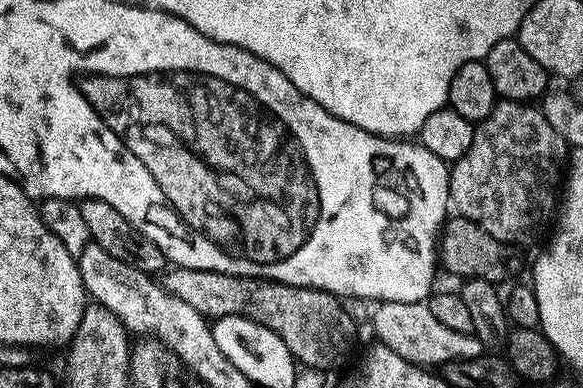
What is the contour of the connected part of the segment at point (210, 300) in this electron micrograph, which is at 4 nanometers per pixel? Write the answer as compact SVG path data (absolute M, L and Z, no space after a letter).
M184 266L168 269L162 275L161 284L174 298L185 300L189 308L197 308L197 312L201 312L208 320L245 316L277 332L277 336L285 340L285 348L289 348L296 363L304 367L331 372L347 361L352 361L355 322L350 312L343 307L346 305L328 290L314 290L312 286L272 282L270 278L246 278L243 274L222 274Z

